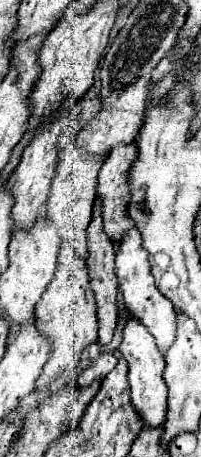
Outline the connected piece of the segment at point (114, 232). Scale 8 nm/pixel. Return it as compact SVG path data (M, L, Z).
M134 142L118 146L116 150L112 150L112 154L108 154L98 172L96 196L102 206L104 232L114 244L118 244L124 238L124 234L134 226L134 222L124 212L124 206L128 204L130 198L126 188L126 178L134 158L136 158Z

